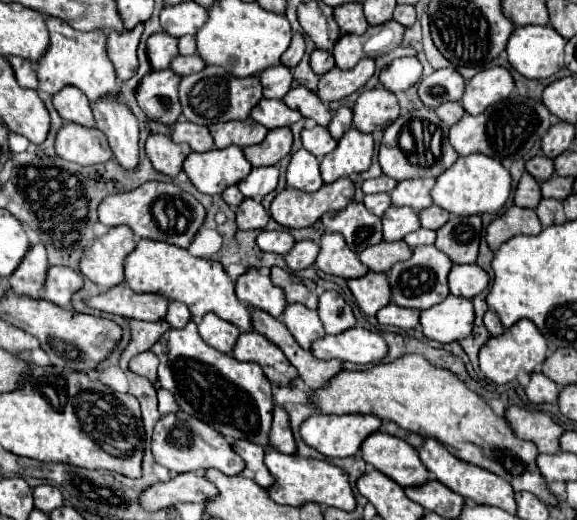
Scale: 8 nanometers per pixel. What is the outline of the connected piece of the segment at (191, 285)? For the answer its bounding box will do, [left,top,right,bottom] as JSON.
[124,239,252,331]

